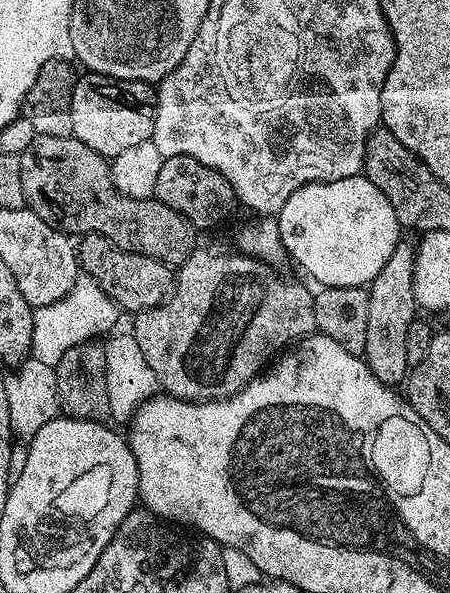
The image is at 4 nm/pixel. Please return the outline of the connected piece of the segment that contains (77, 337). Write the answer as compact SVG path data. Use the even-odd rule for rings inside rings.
M79 274L78 280L63 299L52 305L34 308L30 355L44 362L45 365L55 367L60 357L64 357L64 353L72 349L72 345L89 343L113 332L118 315L120 316L118 304L108 297L108 293L104 293L104 289L100 289L96 280L90 278L89 274Z

